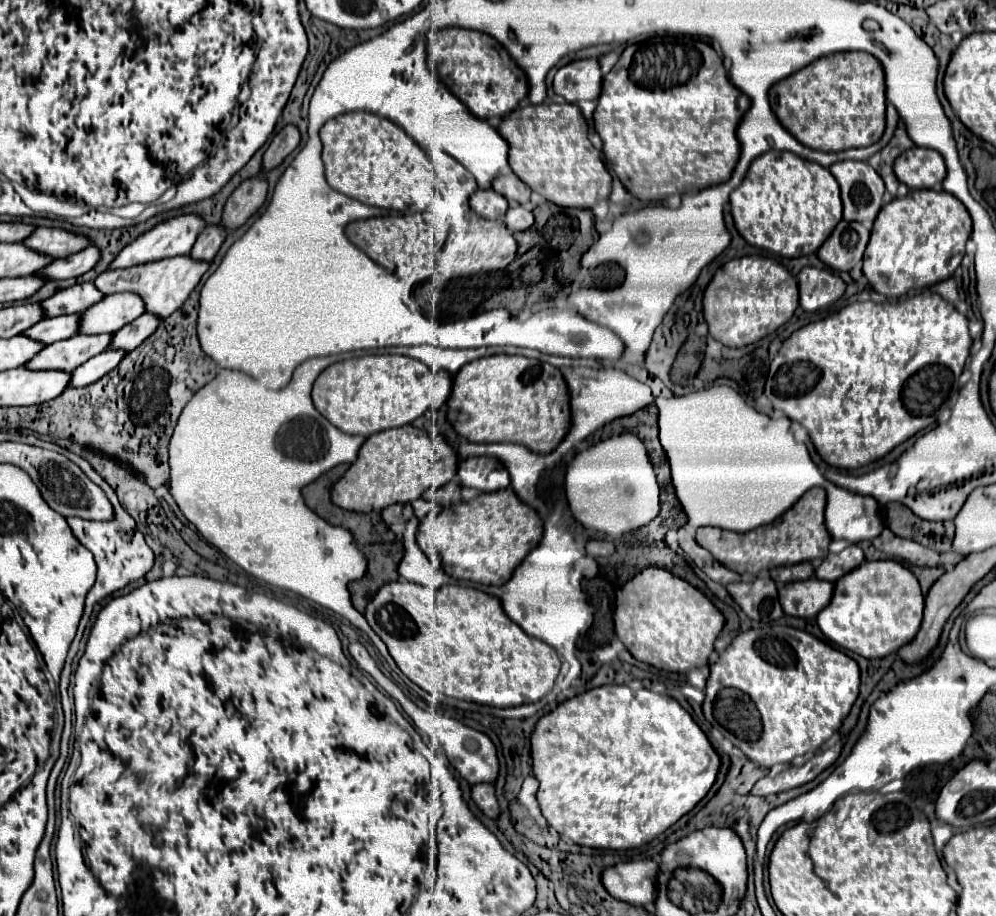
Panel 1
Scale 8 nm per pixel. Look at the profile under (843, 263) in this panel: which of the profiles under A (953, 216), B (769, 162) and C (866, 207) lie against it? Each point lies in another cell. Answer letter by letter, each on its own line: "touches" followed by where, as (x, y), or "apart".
A: touches (867, 242)
B: touches (828, 236)
C: touches (851, 220)

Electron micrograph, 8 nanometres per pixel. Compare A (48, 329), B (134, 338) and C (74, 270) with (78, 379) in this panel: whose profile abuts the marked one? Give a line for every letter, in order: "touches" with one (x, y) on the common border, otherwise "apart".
A: apart
B: touches (118, 350)
C: apart

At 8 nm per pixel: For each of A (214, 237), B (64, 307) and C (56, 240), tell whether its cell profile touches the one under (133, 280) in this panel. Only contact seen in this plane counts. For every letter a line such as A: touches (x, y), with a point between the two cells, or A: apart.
A: touches (196, 259)
B: touches (98, 288)
C: apart

